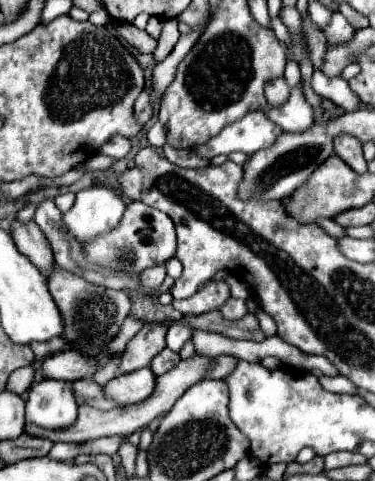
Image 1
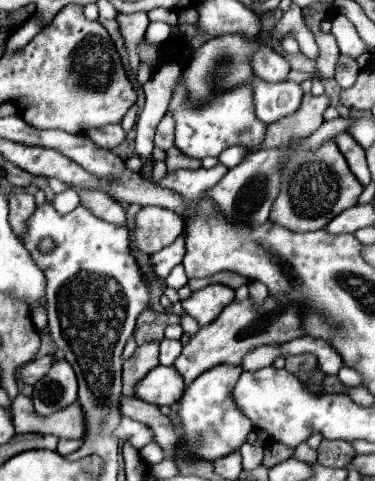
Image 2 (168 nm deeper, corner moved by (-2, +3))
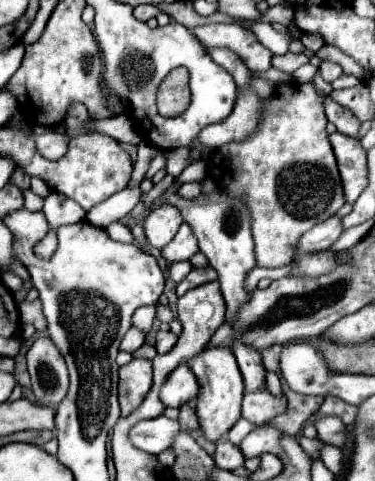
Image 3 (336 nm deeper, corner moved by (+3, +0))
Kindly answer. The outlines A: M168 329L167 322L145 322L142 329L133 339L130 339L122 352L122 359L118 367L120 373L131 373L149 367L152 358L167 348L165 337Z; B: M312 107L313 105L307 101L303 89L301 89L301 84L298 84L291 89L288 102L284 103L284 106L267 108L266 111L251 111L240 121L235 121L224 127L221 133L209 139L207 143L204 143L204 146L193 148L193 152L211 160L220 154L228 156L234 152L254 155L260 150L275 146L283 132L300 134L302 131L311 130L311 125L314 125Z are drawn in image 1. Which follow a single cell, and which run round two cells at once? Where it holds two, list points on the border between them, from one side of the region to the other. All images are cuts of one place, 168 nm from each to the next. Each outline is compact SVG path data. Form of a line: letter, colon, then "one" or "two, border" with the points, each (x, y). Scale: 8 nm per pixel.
A: one
B: two, border (266, 111), (265, 116), (283, 131)

